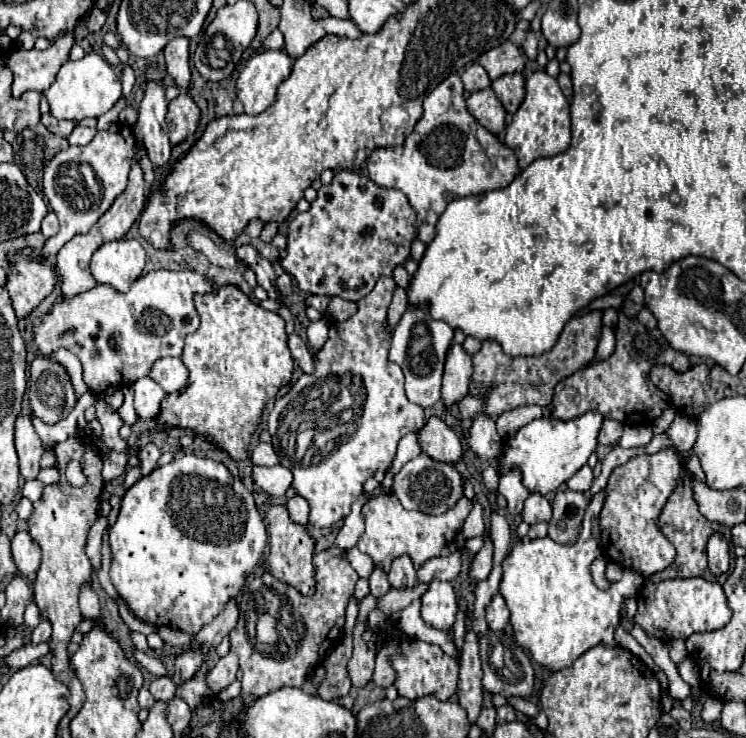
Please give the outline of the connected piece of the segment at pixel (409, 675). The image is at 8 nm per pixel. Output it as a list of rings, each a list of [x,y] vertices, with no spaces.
[[[409,640],[403,644],[403,654],[393,658],[393,666],[399,674],[395,680],[395,688],[399,696],[407,700],[417,700],[421,696],[433,694],[439,700],[447,700],[457,690],[457,676],[459,676],[459,664],[453,656],[447,656],[439,646],[427,644],[421,640]]]

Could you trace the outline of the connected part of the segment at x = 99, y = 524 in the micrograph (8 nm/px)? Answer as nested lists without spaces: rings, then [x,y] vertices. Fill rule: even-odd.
[[[99,516],[97,522],[89,530],[89,540],[87,540],[87,556],[91,560],[91,566],[99,570],[101,566],[101,544],[103,544],[103,532],[107,528],[107,518]]]

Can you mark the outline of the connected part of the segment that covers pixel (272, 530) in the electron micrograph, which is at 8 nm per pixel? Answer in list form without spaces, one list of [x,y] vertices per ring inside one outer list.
[[[273,506],[265,514],[265,522],[267,522],[267,534],[269,534],[269,570],[271,570],[271,574],[277,580],[297,588],[305,596],[313,594],[315,592],[315,580],[313,580],[311,560],[313,560],[315,542],[309,536],[307,528],[301,524],[293,524],[285,506]]]

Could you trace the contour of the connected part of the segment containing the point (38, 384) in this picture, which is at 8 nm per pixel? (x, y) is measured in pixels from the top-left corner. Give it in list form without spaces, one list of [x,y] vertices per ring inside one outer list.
[[[41,356],[31,364],[27,394],[33,416],[45,424],[55,424],[67,418],[77,404],[65,368],[53,360],[41,360]]]

